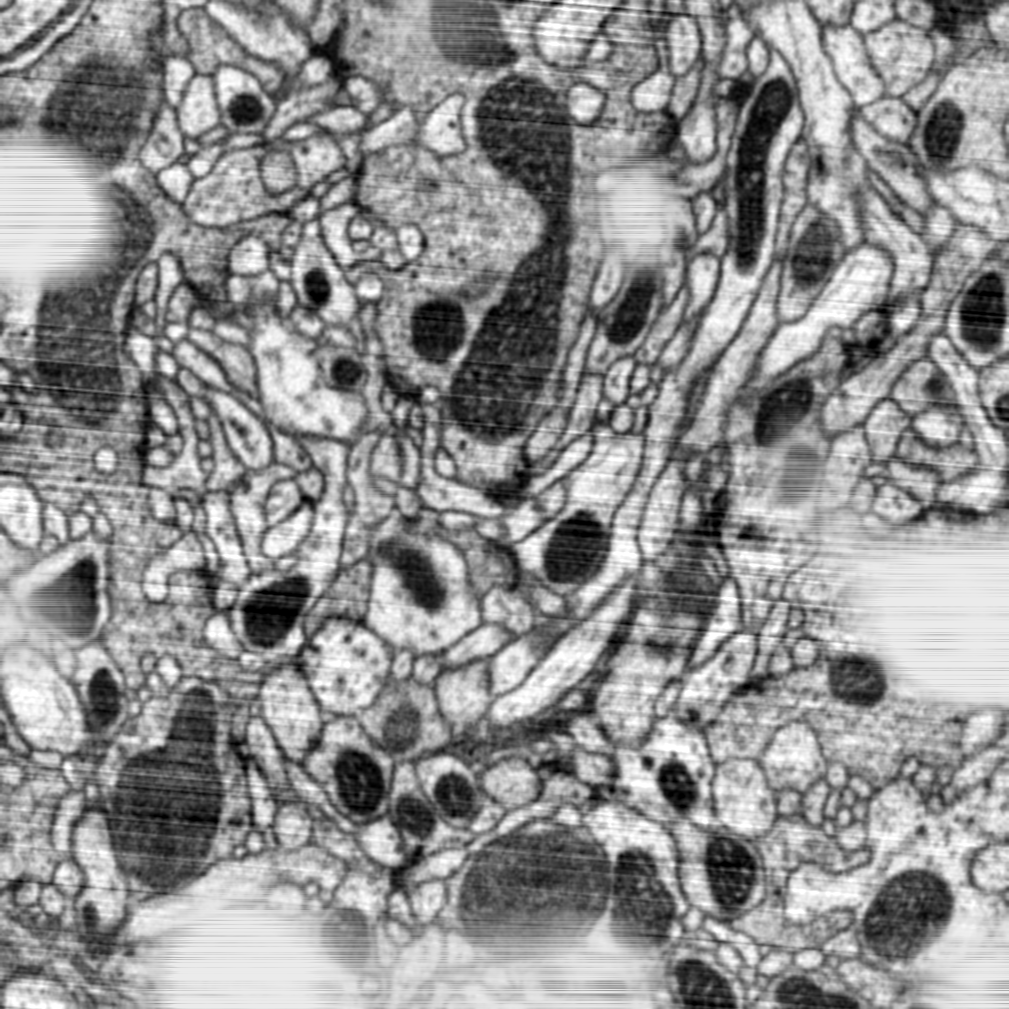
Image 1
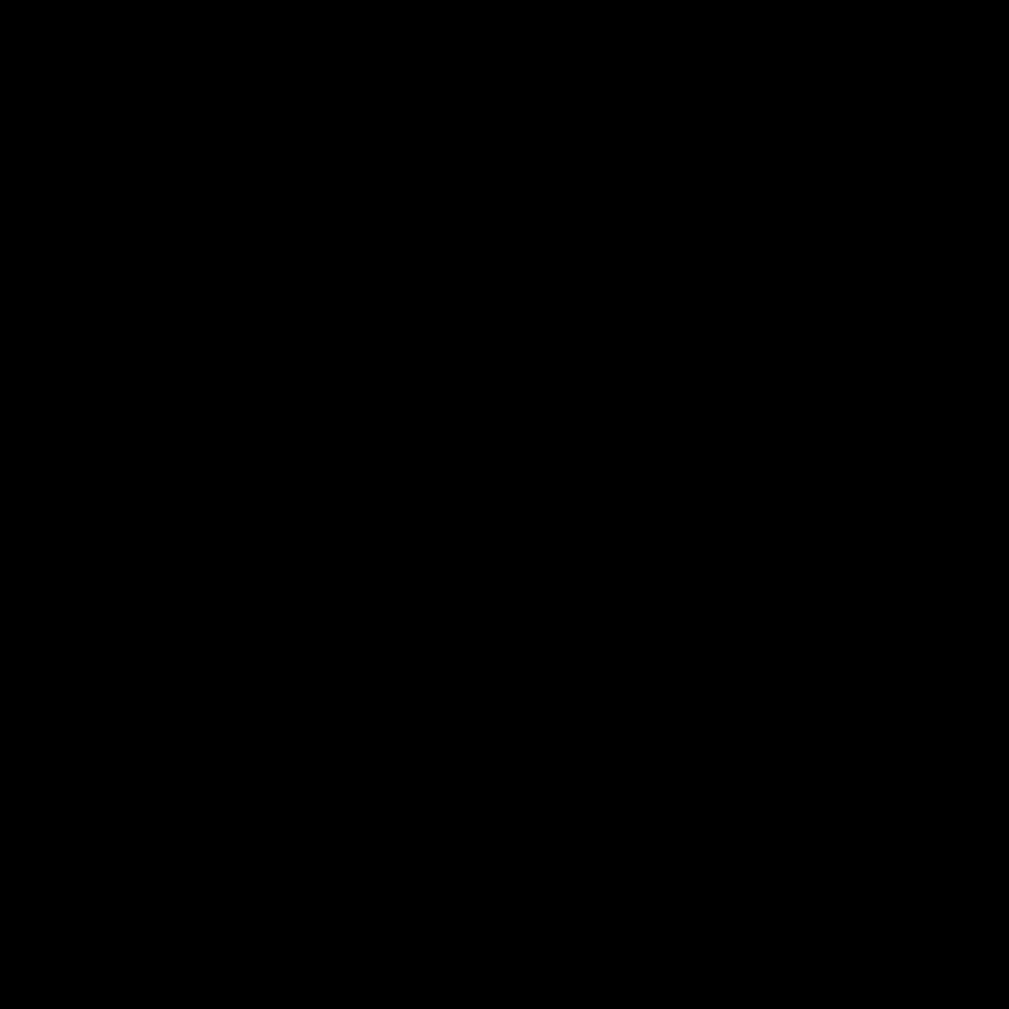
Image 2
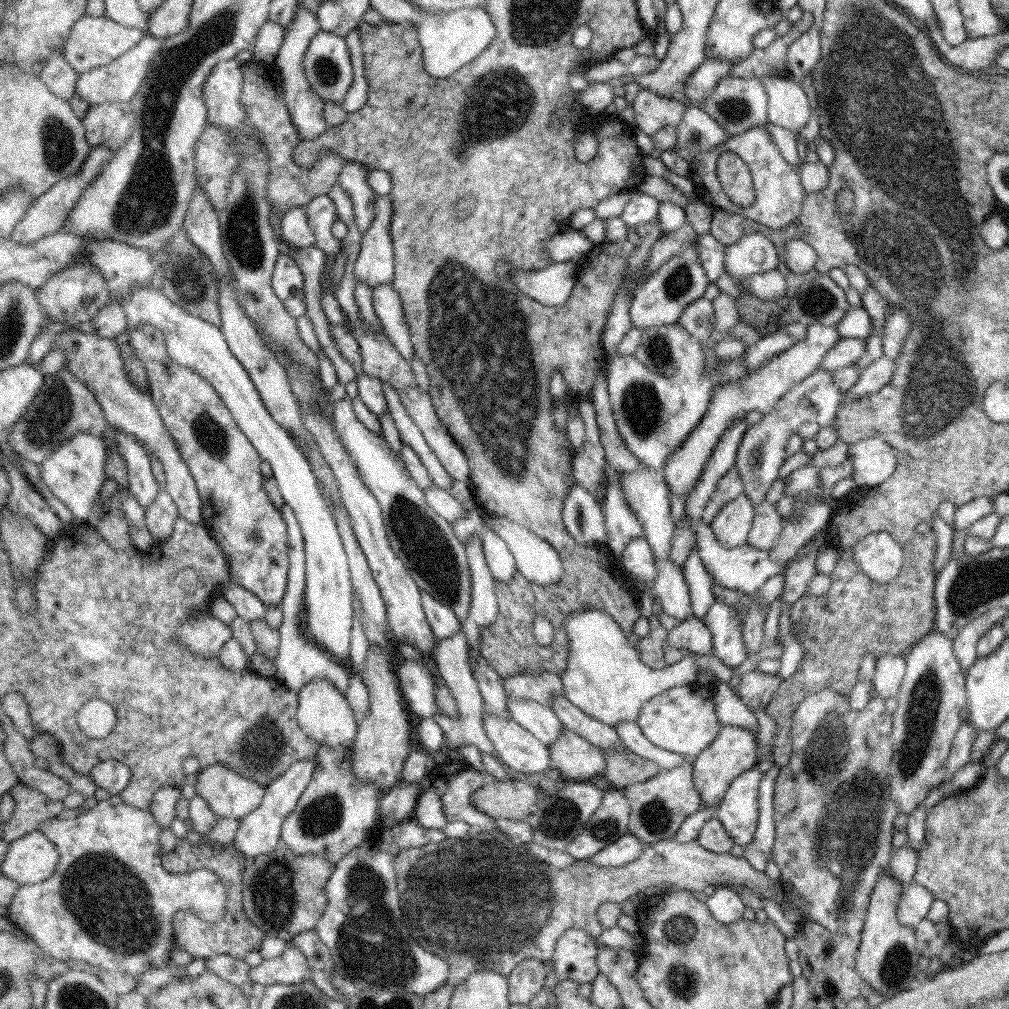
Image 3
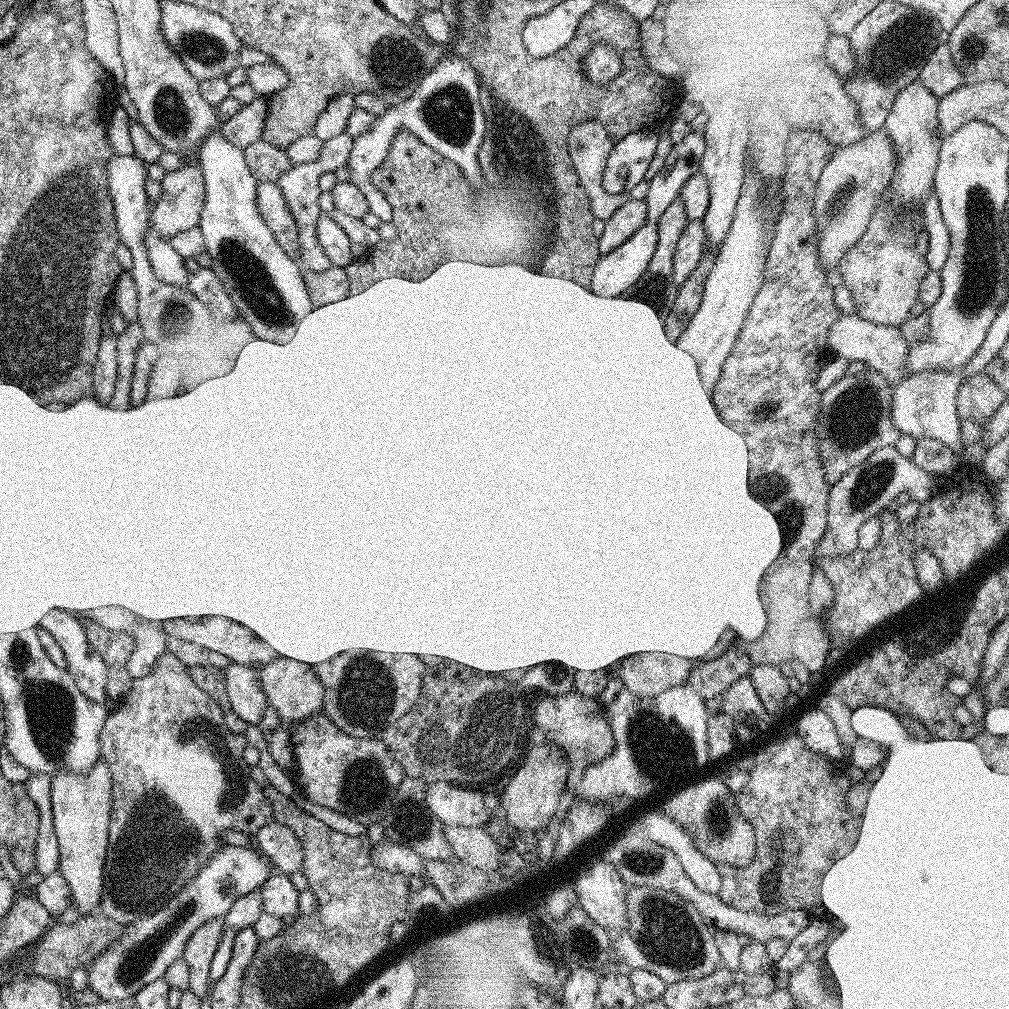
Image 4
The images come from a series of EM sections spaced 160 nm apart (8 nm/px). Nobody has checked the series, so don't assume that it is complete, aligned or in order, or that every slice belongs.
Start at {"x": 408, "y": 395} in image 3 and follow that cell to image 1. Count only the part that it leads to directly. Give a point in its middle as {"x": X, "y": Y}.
{"x": 623, "y": 325}

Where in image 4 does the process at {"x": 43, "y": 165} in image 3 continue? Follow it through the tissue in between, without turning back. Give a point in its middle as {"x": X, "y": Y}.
{"x": 989, "y": 43}

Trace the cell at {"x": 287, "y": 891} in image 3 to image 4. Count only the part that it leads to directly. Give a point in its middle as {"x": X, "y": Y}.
{"x": 704, "y": 806}

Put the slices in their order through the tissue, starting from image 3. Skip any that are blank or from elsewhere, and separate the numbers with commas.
3, 1, 4

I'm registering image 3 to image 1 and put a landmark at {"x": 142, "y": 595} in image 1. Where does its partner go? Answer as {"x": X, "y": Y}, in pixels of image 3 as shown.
{"x": 894, "y": 572}

